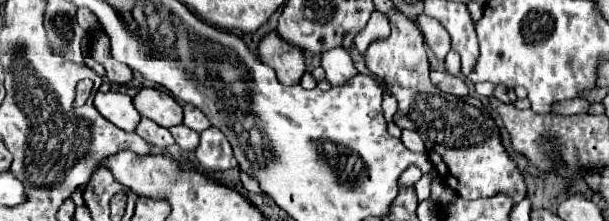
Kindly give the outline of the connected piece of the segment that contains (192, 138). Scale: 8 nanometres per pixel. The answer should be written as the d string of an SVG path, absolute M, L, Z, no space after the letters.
M179 124L179 126L173 126L169 128L175 142L183 148L183 150L195 150L197 144L199 144L199 134L195 134L191 128L187 128L185 124Z

